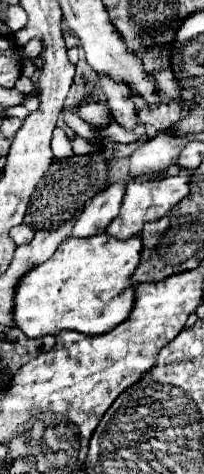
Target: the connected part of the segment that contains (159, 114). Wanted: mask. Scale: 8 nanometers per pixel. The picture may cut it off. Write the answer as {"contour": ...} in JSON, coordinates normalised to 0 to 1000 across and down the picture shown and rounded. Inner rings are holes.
{"contour":[[[647,200],[676,234],[676,251],[745,268],[765,281],[814,281],[853,272],[853,264],[892,251],[892,226],[873,217],[775,217],[775,226],[735,226],[706,209],[676,209],[676,200]]]}

